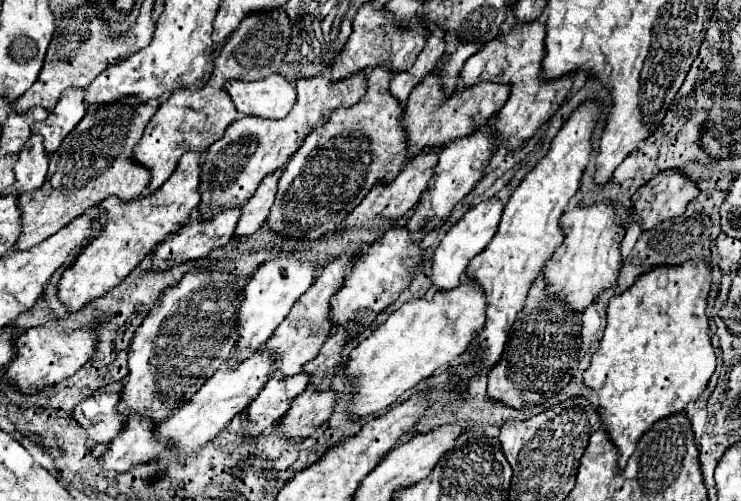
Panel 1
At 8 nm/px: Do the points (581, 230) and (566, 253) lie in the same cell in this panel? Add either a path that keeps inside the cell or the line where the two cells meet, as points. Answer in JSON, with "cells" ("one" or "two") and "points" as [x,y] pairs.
{"cells":"one","points":[[574,242]]}

